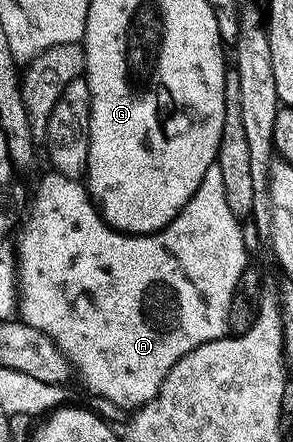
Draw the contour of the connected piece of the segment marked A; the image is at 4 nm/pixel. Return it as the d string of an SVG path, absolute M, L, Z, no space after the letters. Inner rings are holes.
M219 166L211 168L198 190L198 194L182 210L173 224L165 228L163 232L155 232L153 236L128 236L125 232L118 232L111 228L100 214L100 209L92 202L92 196L87 187L79 180L71 180L62 174L49 171L48 176L40 180L40 189L36 192L36 201L31 201L30 215L23 225L20 236L20 248L18 244L18 316L21 321L33 327L34 330L44 332L68 357L75 375L84 379L84 384L96 396L109 400L116 408L132 408L139 410L145 404L150 403L162 390L170 370L186 358L194 350L201 348L203 344L215 344L223 341L229 335L228 319L230 318L230 306L236 293L236 287L240 285L242 274L250 267L250 259L243 242L241 221L230 210L230 201L226 198L226 178L222 178L222 170Z

